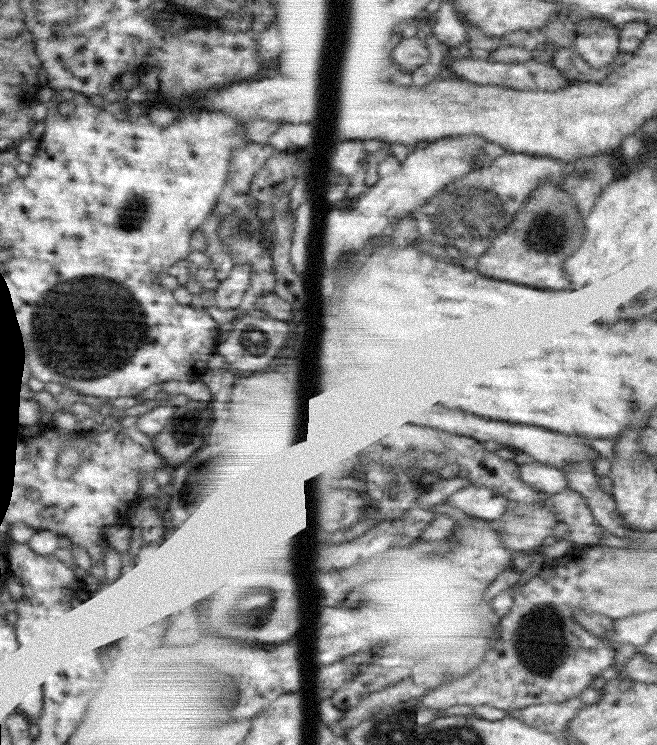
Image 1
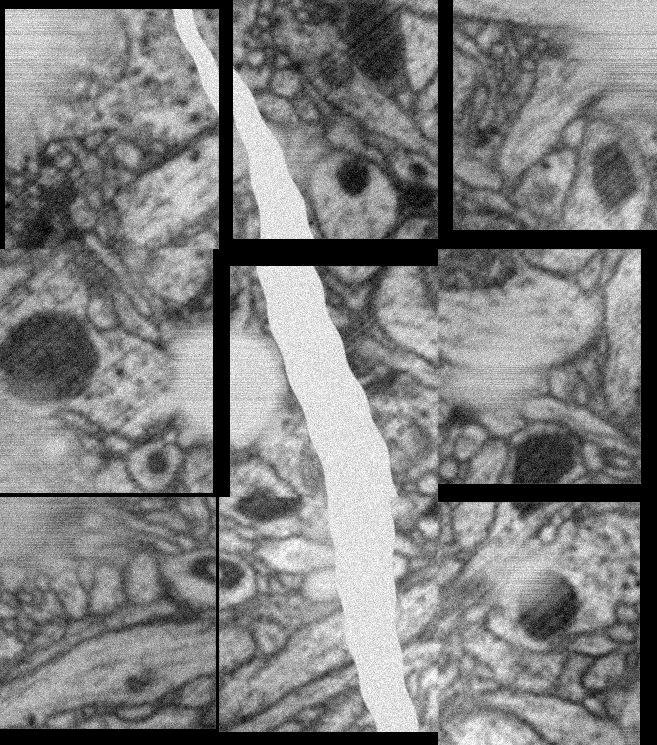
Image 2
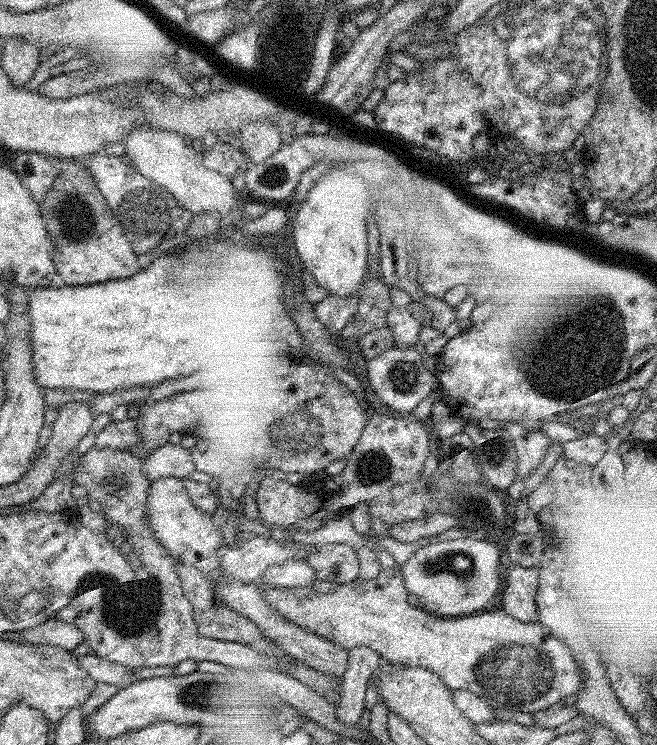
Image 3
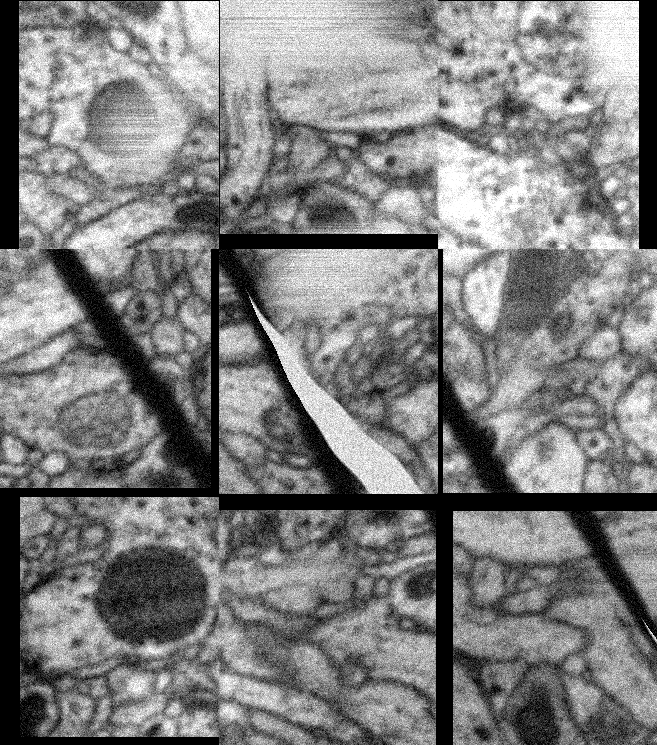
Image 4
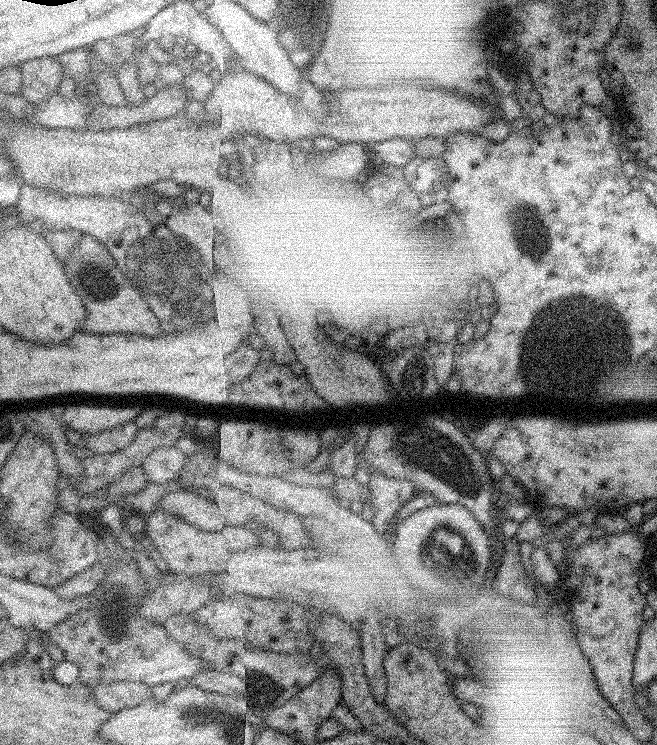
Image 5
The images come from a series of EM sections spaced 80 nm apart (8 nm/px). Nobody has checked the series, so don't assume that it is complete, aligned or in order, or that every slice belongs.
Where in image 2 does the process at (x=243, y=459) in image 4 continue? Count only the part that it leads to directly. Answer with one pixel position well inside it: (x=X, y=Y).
(x=198, y=694)

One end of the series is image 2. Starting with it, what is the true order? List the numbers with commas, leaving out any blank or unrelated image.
2, 4, 3, 1, 5

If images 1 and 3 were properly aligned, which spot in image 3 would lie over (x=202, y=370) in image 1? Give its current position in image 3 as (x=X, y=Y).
(x=454, y=401)

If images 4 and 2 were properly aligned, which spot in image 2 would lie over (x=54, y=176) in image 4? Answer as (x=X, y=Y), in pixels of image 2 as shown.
(x=609, y=661)

